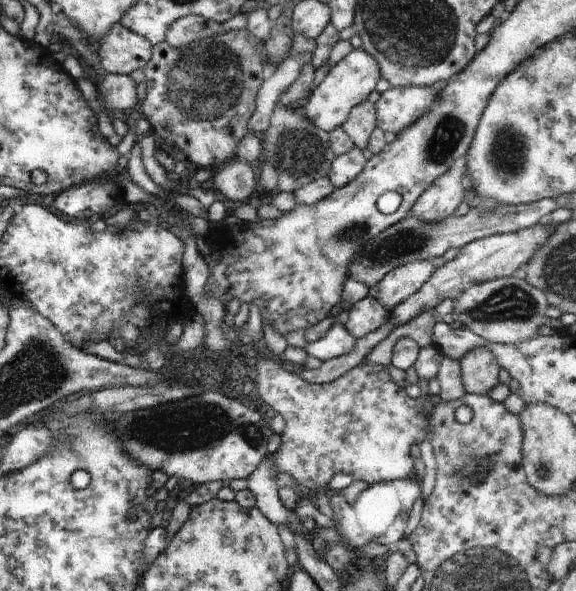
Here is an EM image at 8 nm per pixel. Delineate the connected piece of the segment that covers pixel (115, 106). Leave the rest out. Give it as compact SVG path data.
M106 74L97 86L97 96L112 114L130 113L138 104L136 83L129 75Z

